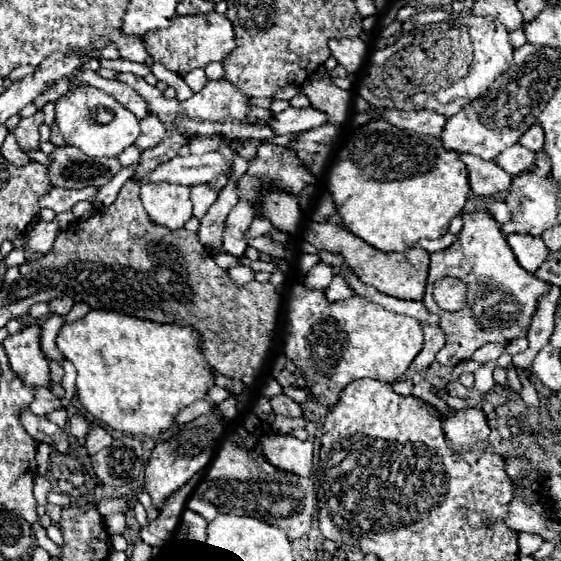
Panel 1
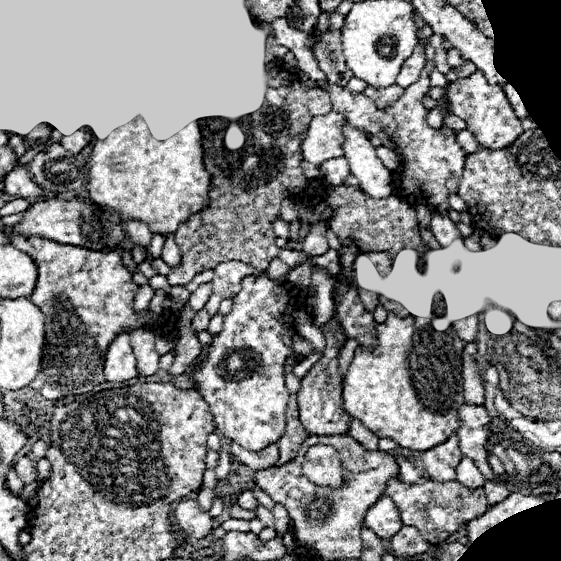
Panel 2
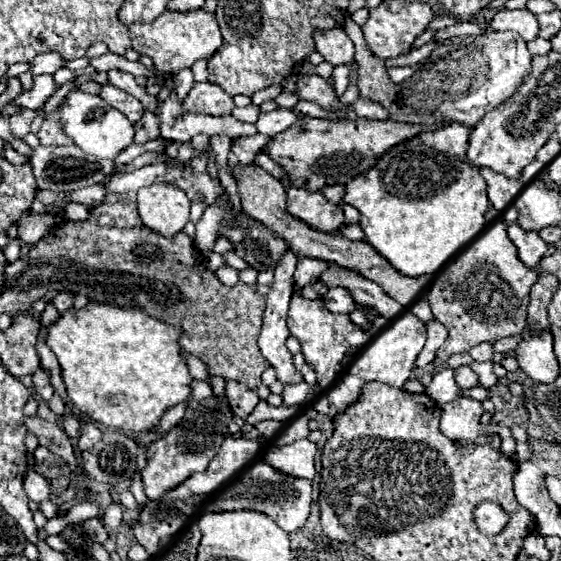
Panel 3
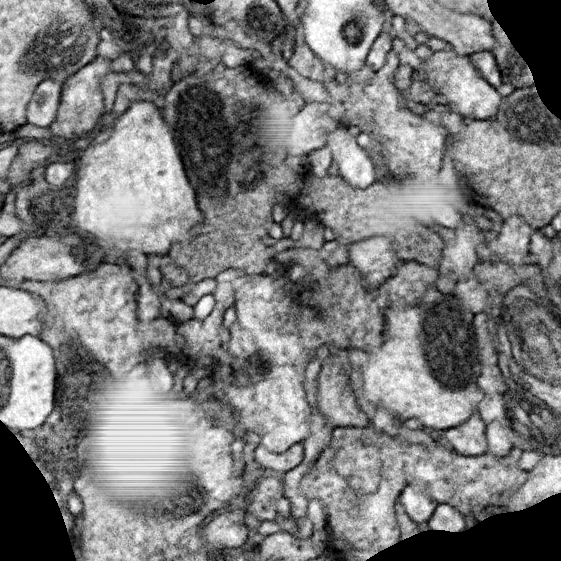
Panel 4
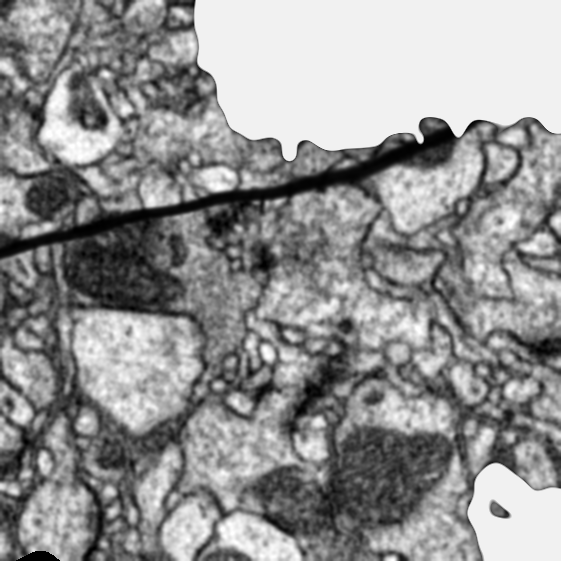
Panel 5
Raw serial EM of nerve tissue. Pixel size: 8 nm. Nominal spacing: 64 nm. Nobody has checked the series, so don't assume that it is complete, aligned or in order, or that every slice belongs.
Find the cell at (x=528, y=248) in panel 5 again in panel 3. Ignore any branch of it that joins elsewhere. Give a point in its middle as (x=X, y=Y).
(x=531, y=248)

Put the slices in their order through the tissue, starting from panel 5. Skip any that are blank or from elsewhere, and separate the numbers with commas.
5, 4, 2, 1, 3

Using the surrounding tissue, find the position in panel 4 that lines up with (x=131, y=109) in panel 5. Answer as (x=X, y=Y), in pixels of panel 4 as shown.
(x=378, y=61)

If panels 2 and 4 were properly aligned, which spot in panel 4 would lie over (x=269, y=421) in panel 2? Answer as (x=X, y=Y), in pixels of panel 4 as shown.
(x=289, y=422)

